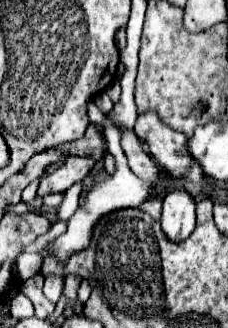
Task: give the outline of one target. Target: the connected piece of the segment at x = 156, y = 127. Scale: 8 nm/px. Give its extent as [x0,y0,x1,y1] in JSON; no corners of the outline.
[135,109,187,175]

